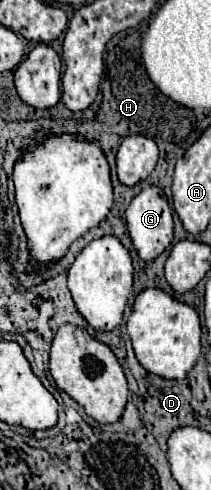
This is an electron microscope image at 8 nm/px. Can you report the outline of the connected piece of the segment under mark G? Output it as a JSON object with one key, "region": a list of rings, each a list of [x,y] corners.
{"region":[[[147,186],[145,190],[141,190],[127,206],[125,220],[127,220],[133,246],[137,248],[139,256],[147,262],[157,258],[173,242],[173,212],[169,208],[167,196],[163,194],[161,186]]]}

